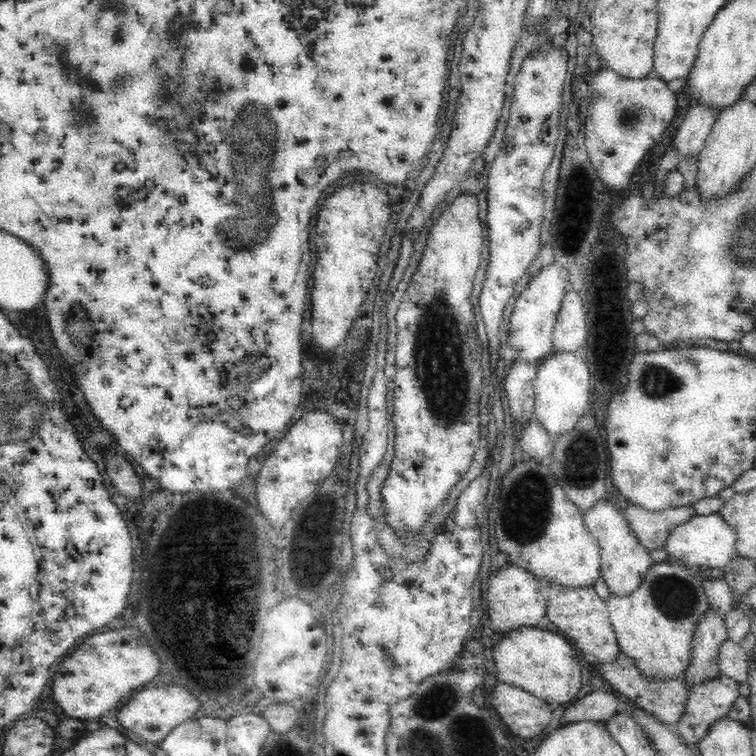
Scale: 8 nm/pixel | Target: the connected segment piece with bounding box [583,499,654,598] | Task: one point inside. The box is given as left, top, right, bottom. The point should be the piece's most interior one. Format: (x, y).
(624, 563)

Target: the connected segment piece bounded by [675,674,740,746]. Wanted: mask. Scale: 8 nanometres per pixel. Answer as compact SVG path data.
M720 674L718 680L712 680L708 684L698 684L692 690L688 688L688 702L686 704L686 712L680 718L680 722L676 725L676 733L684 744L696 744L702 742L704 736L707 736L710 727L718 720L728 717L728 712L739 694L739 684L731 678L724 677Z

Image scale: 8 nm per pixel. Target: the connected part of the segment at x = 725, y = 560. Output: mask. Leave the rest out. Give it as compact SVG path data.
M717 513L708 516L694 515L686 522L675 526L666 537L664 550L668 559L685 567L724 568L737 556L735 549L736 535L732 527L726 524Z

